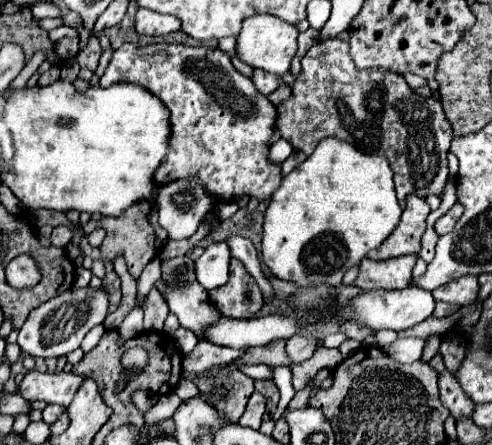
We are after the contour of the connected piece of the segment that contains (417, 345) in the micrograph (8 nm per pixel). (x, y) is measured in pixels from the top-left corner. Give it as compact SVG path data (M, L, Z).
M400 338L396 342L392 342L388 348L384 348L384 352L398 362L416 362L422 356L422 350L426 346L426 338Z

